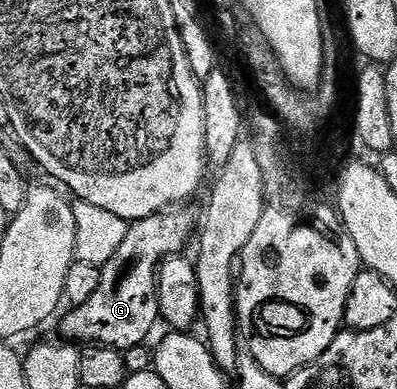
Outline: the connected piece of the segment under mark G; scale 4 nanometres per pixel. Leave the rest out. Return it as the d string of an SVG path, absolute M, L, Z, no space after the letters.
M185 207L178 208L176 211L152 213L147 219L132 222L127 231L127 239L123 239L123 243L119 243L119 251L115 251L115 255L111 255L109 262L101 266L99 288L95 290L95 295L91 295L91 299L87 299L87 303L68 310L69 314L61 321L62 335L60 334L60 336L69 343L80 343L82 346L106 345L122 351L136 345L146 344L150 340L149 332L159 325L161 316L157 298L157 271L166 257L180 254L184 250L181 248L188 243L189 236L191 236L191 241L194 233L195 217L193 221L192 215L185 210Z

